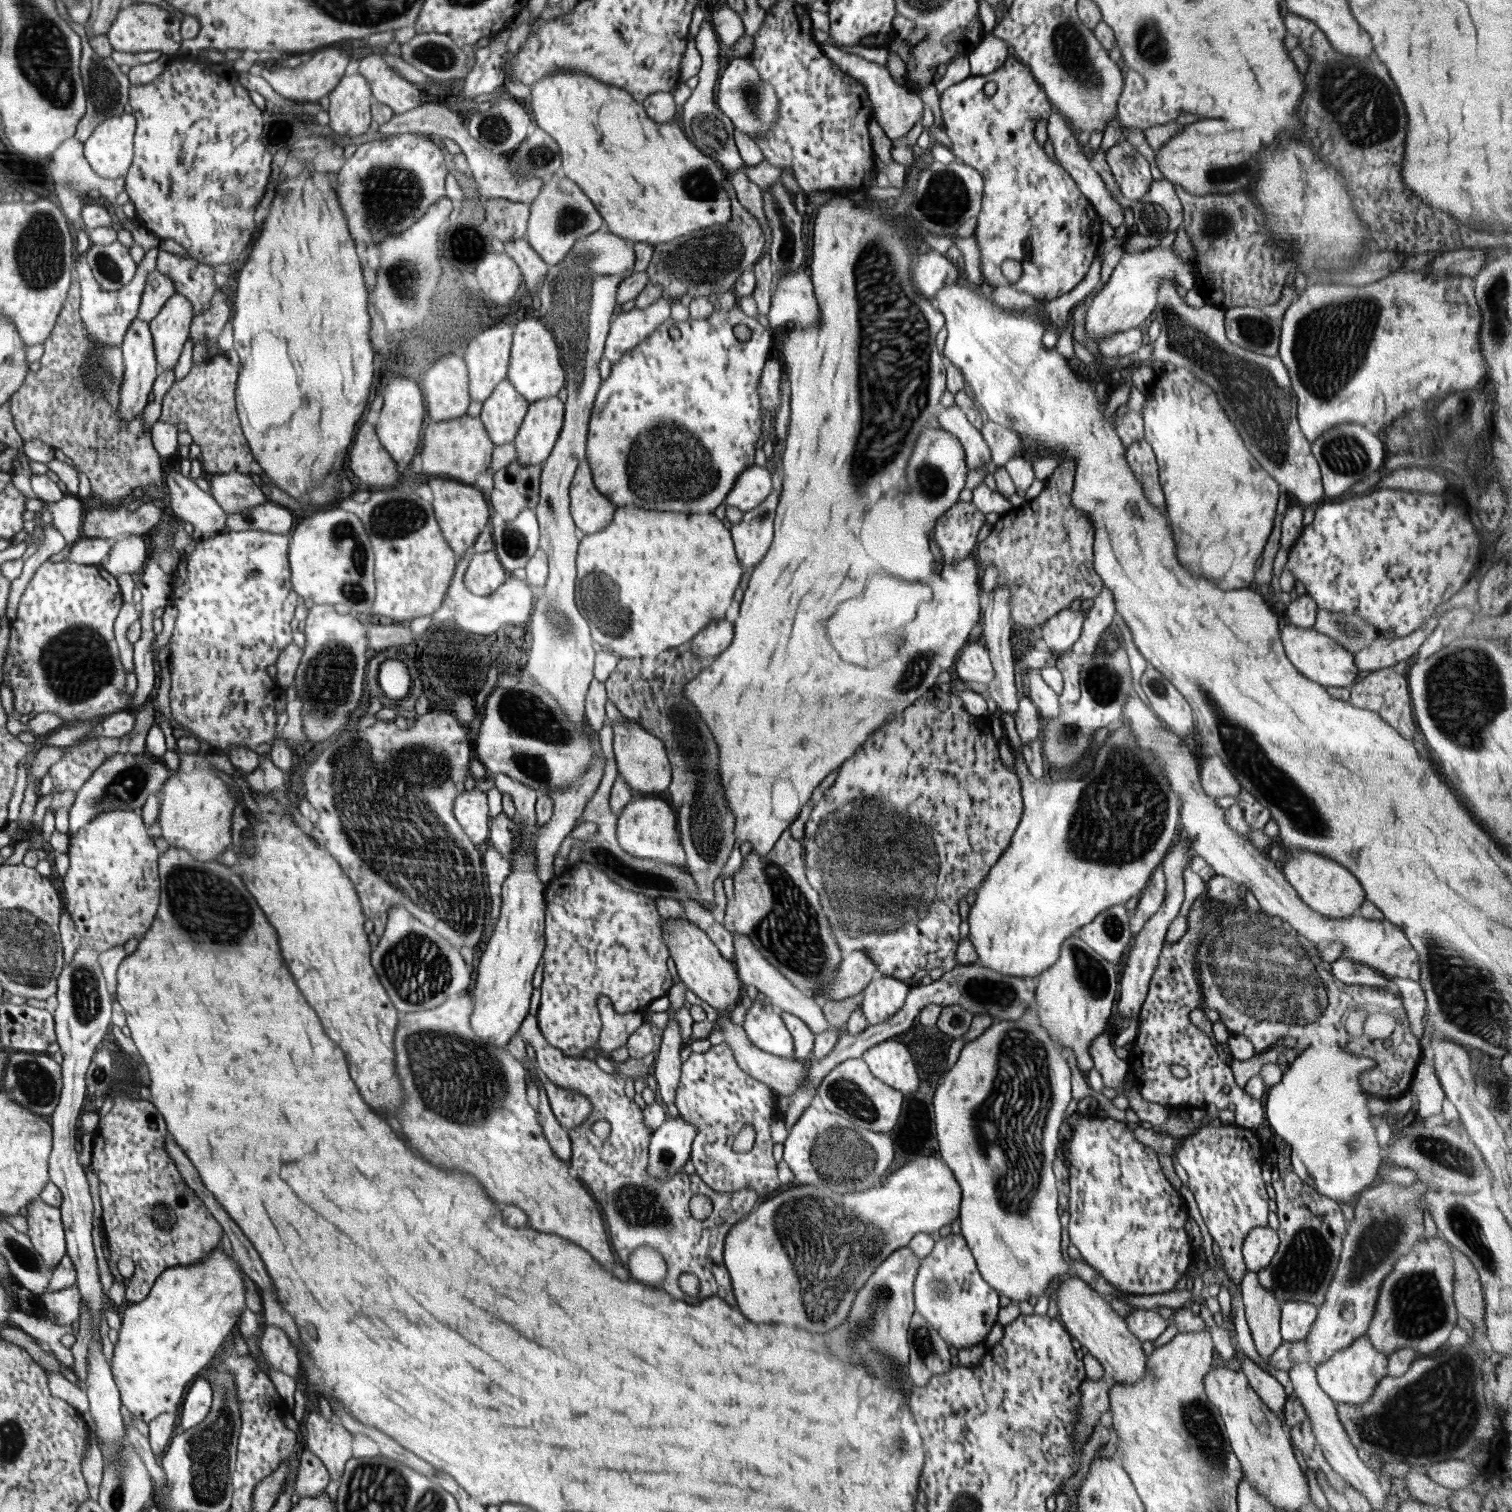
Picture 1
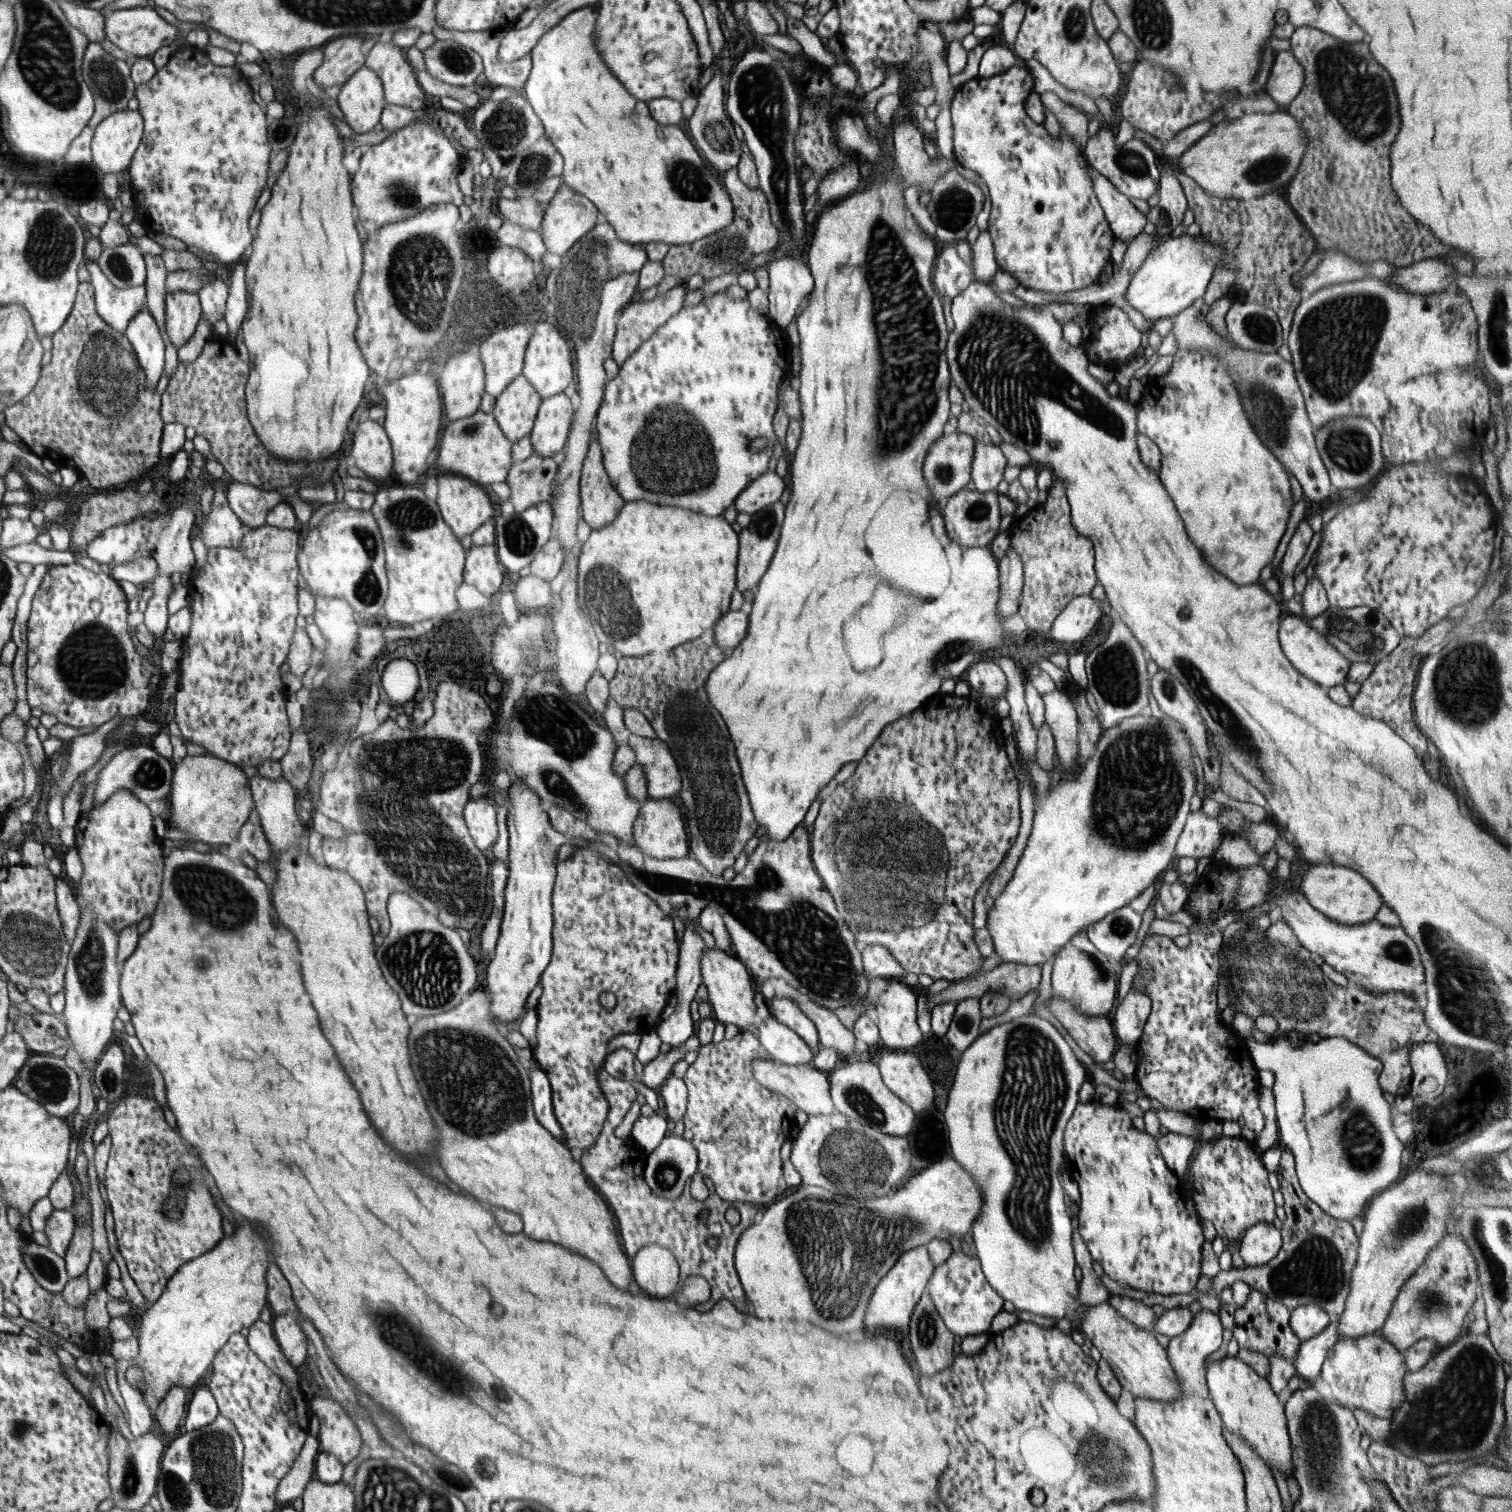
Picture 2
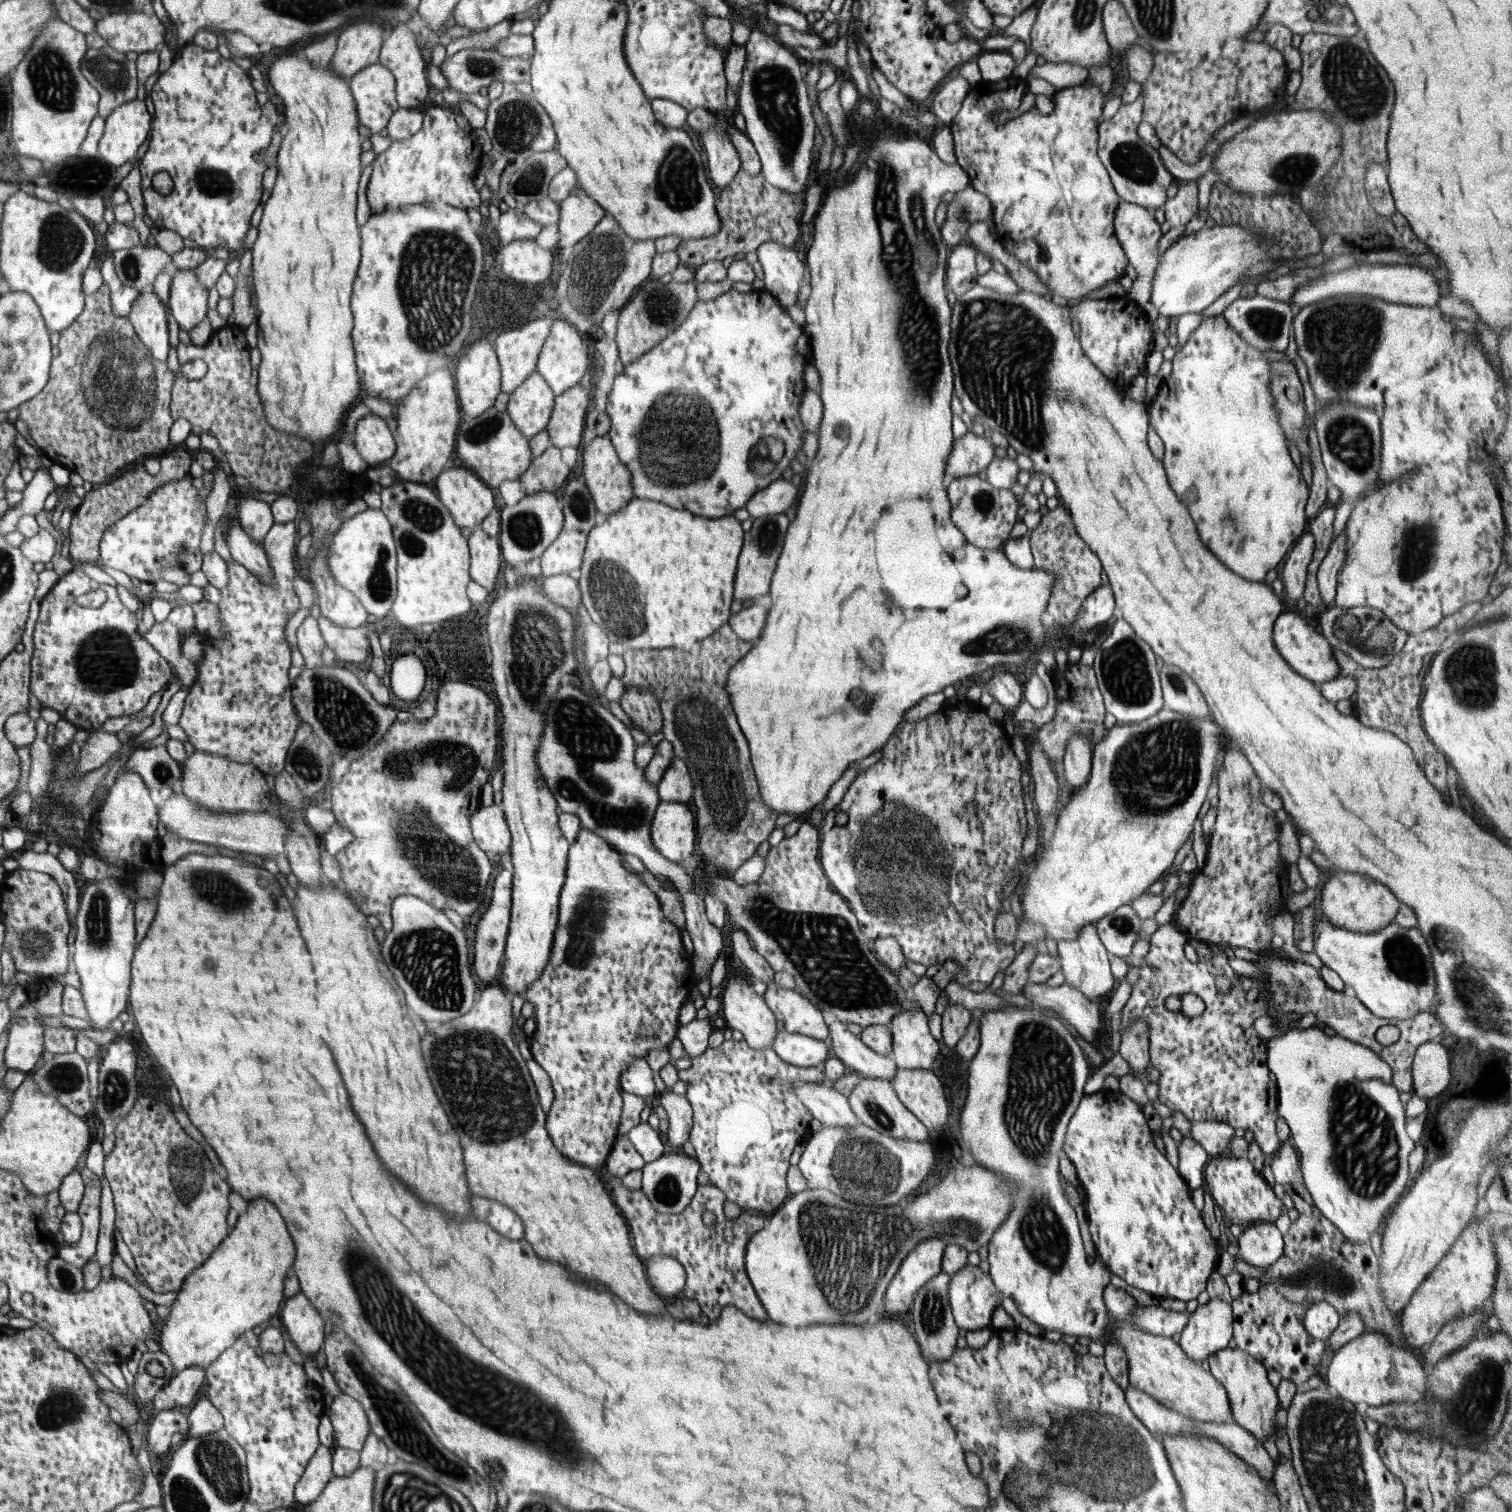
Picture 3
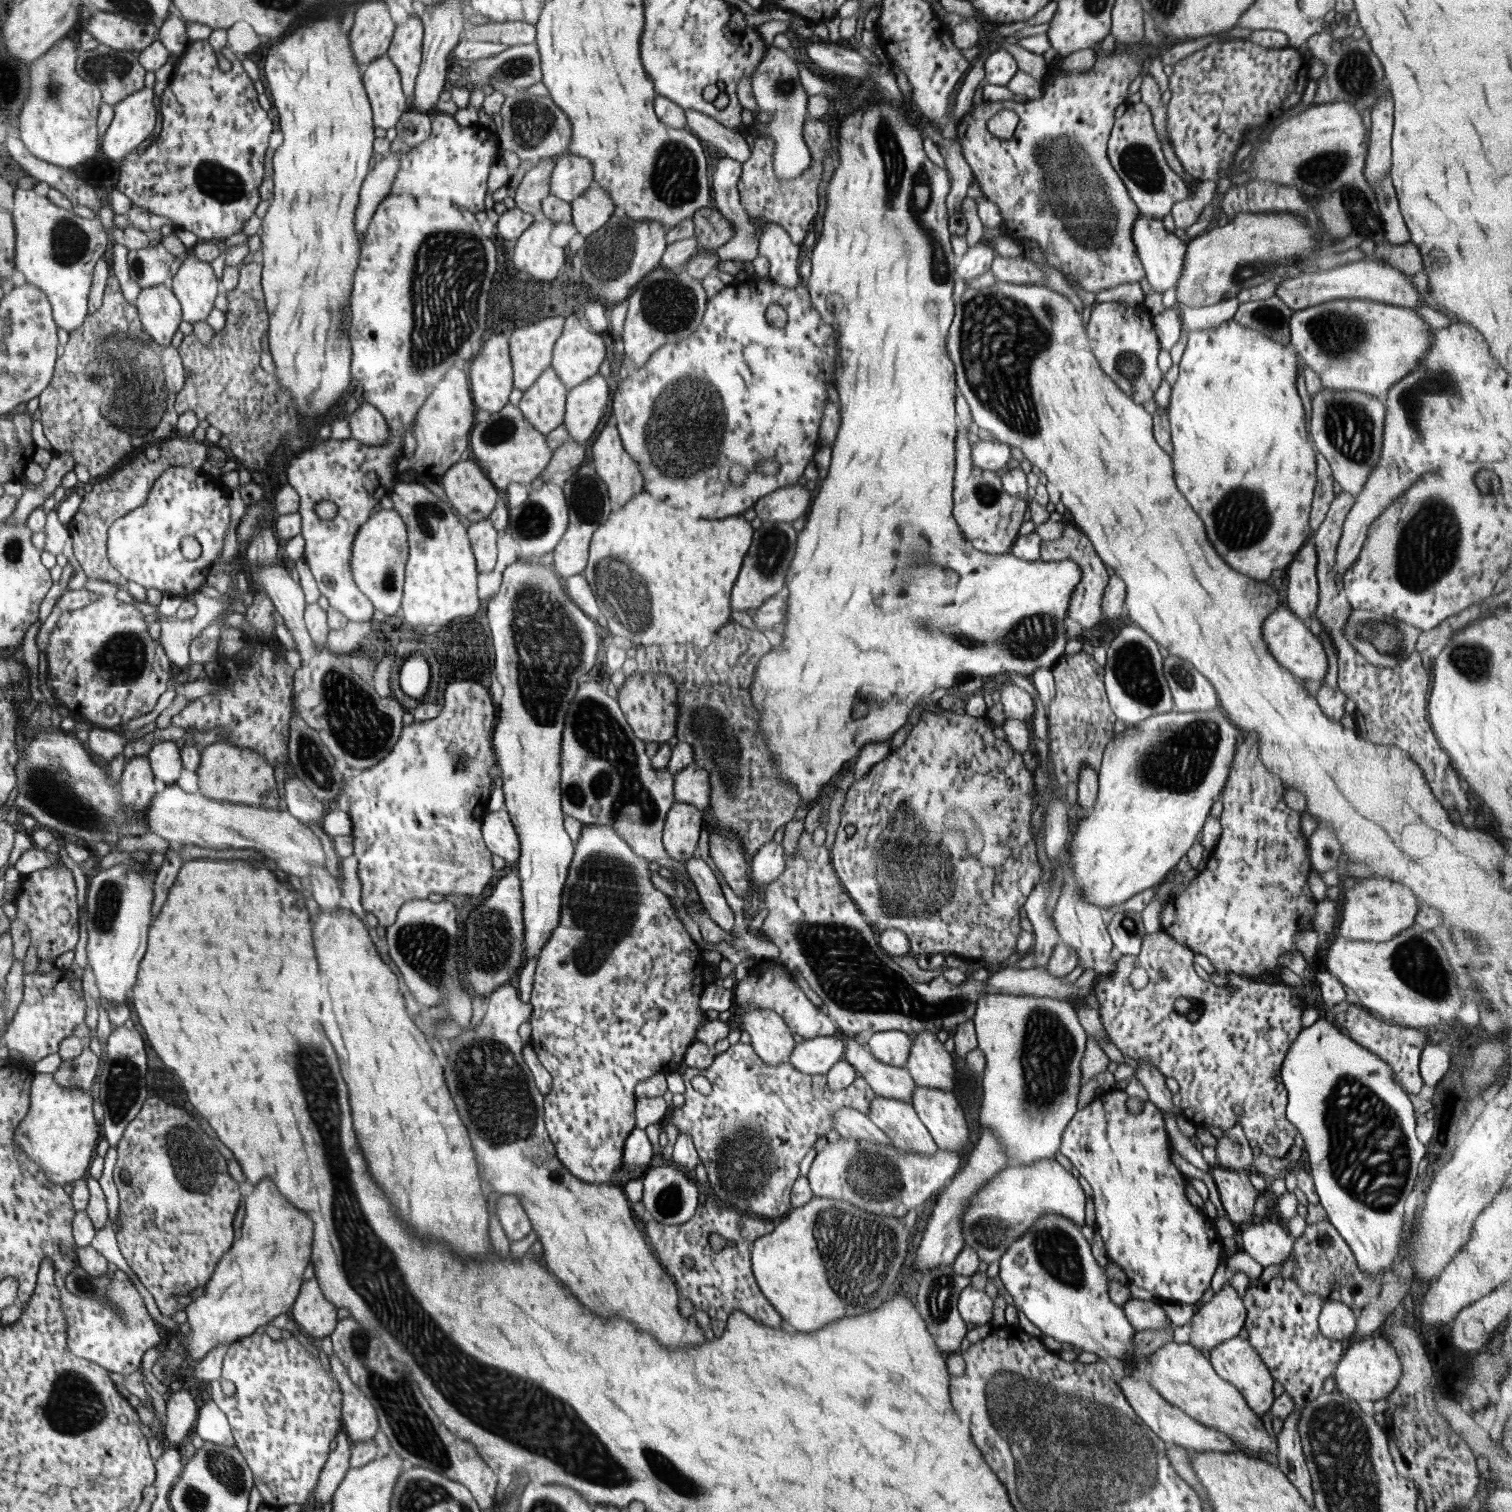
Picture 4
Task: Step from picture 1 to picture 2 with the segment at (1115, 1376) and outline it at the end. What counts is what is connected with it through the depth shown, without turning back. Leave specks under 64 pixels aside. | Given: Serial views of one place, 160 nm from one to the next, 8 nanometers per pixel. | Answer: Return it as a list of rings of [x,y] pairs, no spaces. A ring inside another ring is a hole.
[[[1107,1302],[1098,1305],[1088,1305],[1080,1319],[1083,1332],[1082,1339],[1092,1341],[1102,1355],[1102,1360],[1108,1362],[1115,1372],[1122,1388],[1126,1388],[1134,1397],[1158,1400],[1176,1401],[1180,1395],[1181,1384],[1177,1382],[1167,1355],[1167,1348],[1160,1345],[1153,1331],[1140,1330],[1110,1306]]]

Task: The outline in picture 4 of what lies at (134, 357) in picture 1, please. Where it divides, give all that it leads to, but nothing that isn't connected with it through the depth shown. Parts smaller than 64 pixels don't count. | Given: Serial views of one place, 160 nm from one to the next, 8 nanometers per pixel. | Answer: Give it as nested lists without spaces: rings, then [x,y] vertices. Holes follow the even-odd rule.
[[[164,284],[145,288],[134,304],[139,310],[144,332],[162,348],[170,346],[183,316],[182,302],[175,292]]]

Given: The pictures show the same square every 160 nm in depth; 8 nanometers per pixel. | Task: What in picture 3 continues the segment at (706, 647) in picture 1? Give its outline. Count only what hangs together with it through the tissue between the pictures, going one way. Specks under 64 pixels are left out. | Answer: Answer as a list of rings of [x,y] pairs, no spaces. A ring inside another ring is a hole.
[[[764,596],[753,599],[754,604],[749,608],[734,613],[729,618],[732,630],[745,641],[755,642],[764,630],[765,622],[771,607],[771,596]]]

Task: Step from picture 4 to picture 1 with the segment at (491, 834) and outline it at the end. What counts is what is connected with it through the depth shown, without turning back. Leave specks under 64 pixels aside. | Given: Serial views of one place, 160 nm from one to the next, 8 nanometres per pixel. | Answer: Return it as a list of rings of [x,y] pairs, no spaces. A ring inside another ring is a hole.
[[[464,790],[456,797],[455,818],[476,845],[484,845],[490,839],[487,792]]]

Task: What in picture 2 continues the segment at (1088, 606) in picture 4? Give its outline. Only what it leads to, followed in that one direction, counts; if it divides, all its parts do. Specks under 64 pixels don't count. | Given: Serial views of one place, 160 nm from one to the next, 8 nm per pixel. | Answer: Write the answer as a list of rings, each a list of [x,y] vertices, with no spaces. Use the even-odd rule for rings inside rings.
[[[1056,478],[1046,502],[1016,518],[1011,530],[1010,547],[1020,555],[1024,565],[1023,594],[1019,614],[1030,630],[1049,632],[1064,607],[1077,596],[1090,595],[1098,580],[1095,573],[1093,542],[1080,534],[1071,523],[1071,508],[1064,483]]]

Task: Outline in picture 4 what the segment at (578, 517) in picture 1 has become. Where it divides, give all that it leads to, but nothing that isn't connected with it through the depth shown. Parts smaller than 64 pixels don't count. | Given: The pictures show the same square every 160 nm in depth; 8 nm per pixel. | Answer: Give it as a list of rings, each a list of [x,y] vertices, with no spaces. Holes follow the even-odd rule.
[[[612,421],[607,424],[594,445],[592,446],[592,467],[596,467],[596,472],[607,484],[608,494],[611,496],[613,510],[623,507],[632,498],[645,490],[644,475],[639,468],[639,463],[628,453],[623,446],[617,424]]]

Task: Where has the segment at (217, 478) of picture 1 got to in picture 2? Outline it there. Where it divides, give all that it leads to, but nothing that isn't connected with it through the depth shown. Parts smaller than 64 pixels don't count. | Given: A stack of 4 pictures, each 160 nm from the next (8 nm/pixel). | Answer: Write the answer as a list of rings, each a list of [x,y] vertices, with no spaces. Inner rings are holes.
[[[234,480],[226,484],[226,490],[230,508],[247,529],[266,524],[269,511],[283,500],[278,490],[264,490]]]

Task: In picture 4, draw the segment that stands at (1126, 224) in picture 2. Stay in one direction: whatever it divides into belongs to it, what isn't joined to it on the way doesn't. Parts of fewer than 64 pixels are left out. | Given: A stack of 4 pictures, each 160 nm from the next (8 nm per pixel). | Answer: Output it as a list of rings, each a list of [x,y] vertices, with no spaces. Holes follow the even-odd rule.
[[[1141,213],[1133,226],[1133,241],[1136,252],[1143,264],[1148,282],[1156,292],[1164,292],[1177,286],[1181,277],[1187,244],[1174,233],[1166,230],[1163,221],[1158,218],[1143,216]]]

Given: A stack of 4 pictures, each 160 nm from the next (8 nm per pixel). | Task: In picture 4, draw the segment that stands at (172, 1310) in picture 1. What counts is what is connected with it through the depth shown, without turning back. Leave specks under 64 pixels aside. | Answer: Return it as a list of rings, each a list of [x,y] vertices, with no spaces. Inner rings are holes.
[[[264,1178],[260,1182],[260,1188],[256,1186],[254,1192],[245,1198],[245,1205],[246,1214],[240,1238],[236,1239],[231,1250],[219,1261],[215,1275],[204,1287],[204,1297],[189,1301],[184,1308],[190,1325],[190,1333],[183,1334],[184,1344],[186,1344],[184,1348],[190,1355],[190,1359],[203,1359],[214,1348],[238,1342],[256,1333],[258,1327],[268,1325],[276,1316],[288,1314],[302,1291],[302,1277],[310,1262],[312,1244],[314,1244],[312,1220],[304,1214],[303,1210],[298,1210],[296,1205],[290,1204],[278,1192],[272,1178]]]

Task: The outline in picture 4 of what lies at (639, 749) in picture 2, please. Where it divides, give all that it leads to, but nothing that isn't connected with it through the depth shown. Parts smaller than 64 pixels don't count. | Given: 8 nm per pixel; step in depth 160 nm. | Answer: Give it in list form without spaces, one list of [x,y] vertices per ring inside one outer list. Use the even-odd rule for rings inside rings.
[[[692,762],[675,774],[675,802],[705,811],[710,804],[709,772]]]

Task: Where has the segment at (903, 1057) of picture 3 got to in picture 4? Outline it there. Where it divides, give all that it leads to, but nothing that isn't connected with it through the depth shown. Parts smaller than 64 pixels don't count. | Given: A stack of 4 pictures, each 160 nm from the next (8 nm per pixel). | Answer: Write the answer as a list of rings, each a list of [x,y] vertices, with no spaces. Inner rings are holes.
[[[914,1032],[906,1070],[917,1086],[952,1091],[955,1086],[954,1060],[935,1033]]]

